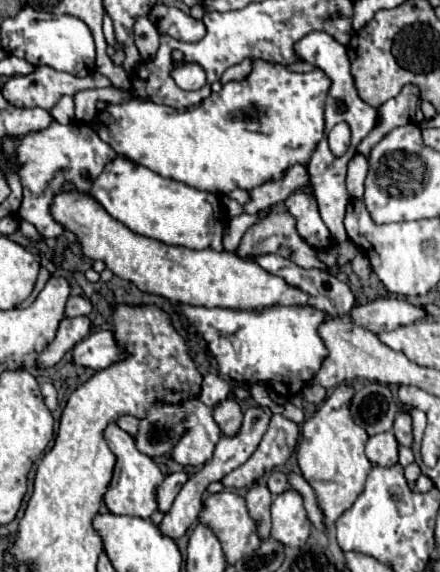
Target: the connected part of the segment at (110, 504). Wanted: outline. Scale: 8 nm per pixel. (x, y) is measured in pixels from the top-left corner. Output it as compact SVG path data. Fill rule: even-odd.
M115 425L109 427L105 437L107 437L111 451L117 455L115 477L113 477L111 489L105 495L107 509L115 515L131 515L131 517L141 517L141 519L151 519L151 515L157 511L157 491L159 491L165 475L161 473L161 469L149 455L145 455L137 449L133 437L125 435L125 431L121 431L119 427L115 427Z

